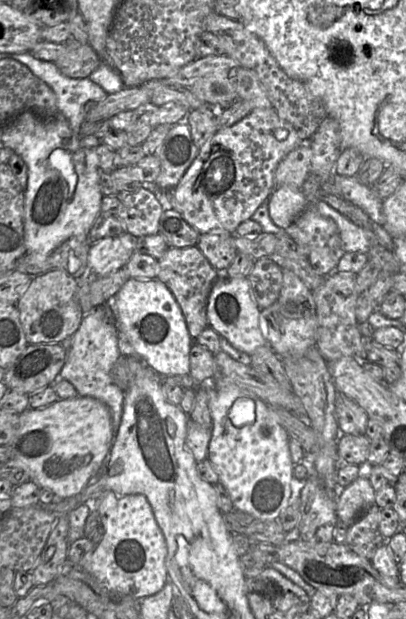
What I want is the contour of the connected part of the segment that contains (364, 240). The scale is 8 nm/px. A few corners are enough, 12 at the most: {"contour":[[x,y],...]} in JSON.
{"contour":[[323,200],[316,207],[337,224],[343,252],[368,254],[378,243]]}

